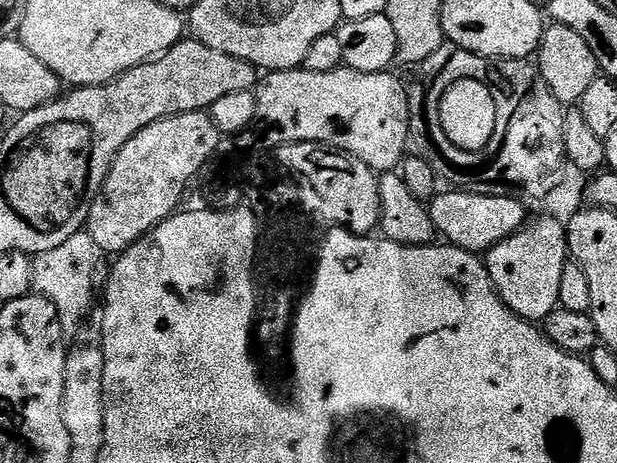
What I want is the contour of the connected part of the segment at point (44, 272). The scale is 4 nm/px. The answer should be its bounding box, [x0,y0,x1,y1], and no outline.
[32,229,98,340]

